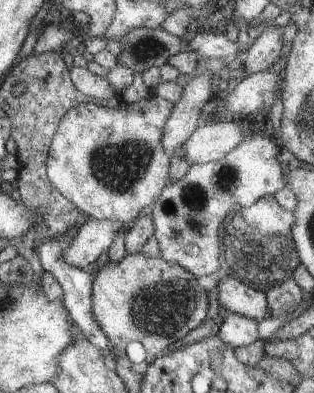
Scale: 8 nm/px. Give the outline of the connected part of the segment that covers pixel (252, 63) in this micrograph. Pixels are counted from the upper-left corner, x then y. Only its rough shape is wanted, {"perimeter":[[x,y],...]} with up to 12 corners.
{"perimeter":[[284,28],[263,31],[248,48],[243,73],[271,68],[283,56]]}

